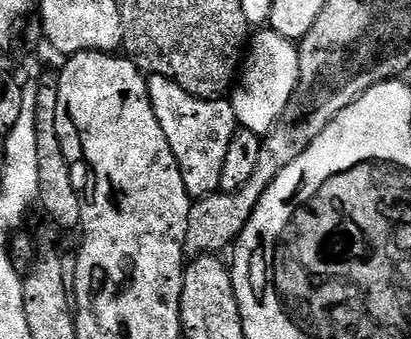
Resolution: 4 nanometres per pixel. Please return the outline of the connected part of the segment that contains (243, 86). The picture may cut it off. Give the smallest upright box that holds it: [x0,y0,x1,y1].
[231,29,299,137]

